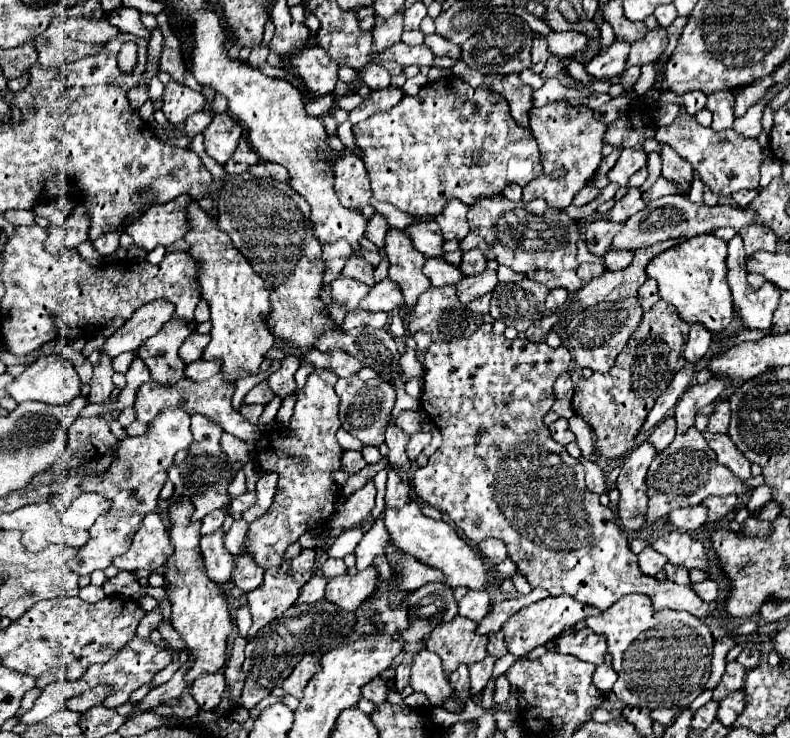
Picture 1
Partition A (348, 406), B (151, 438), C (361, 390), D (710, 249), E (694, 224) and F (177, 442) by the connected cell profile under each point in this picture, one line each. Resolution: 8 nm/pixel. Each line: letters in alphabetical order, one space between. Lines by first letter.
A C
B F
D
E

